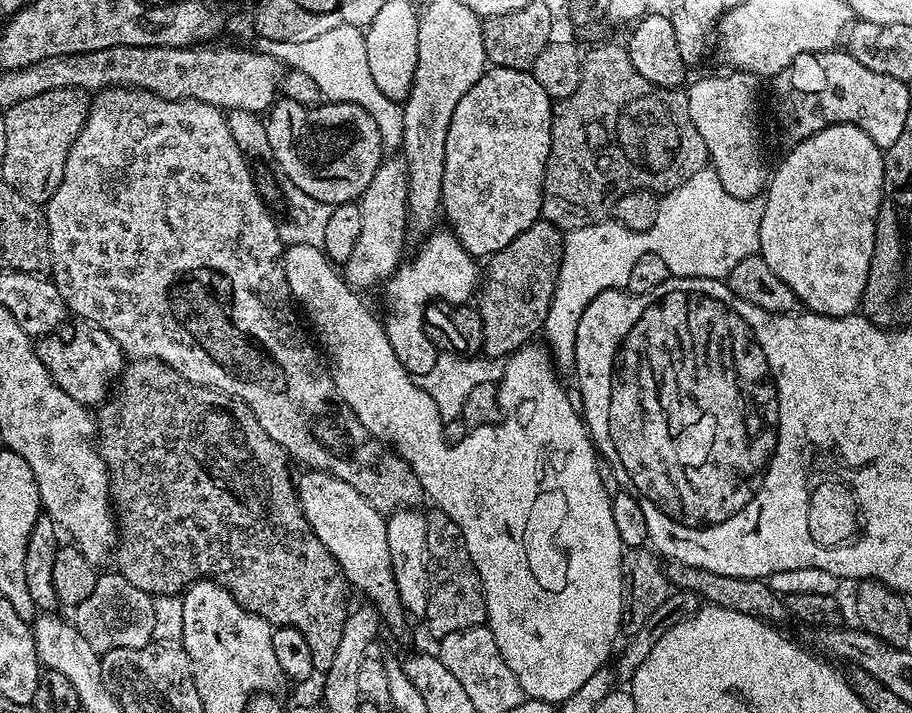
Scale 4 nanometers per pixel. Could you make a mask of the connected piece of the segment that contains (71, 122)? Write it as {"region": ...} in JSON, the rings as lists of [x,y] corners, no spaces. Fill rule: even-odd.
{"region":[[[59,88],[38,94],[26,101],[28,108],[44,108],[28,128],[28,144],[32,147],[32,165],[18,181],[19,187],[33,198],[51,198],[64,177],[64,163],[73,151],[72,143],[81,139],[90,115],[89,93],[79,88]],[[89,104],[89,108],[88,108]]]}

